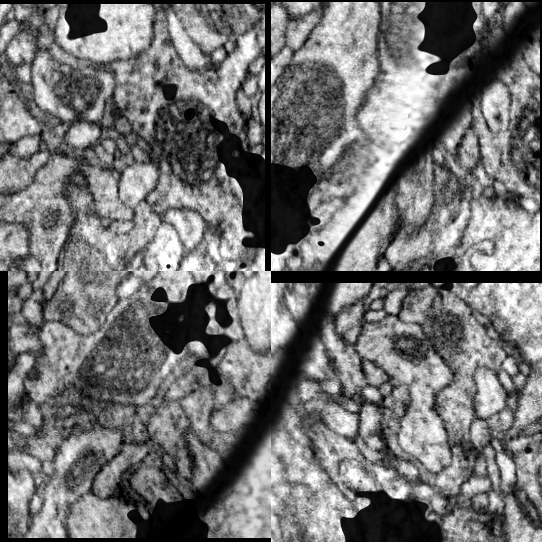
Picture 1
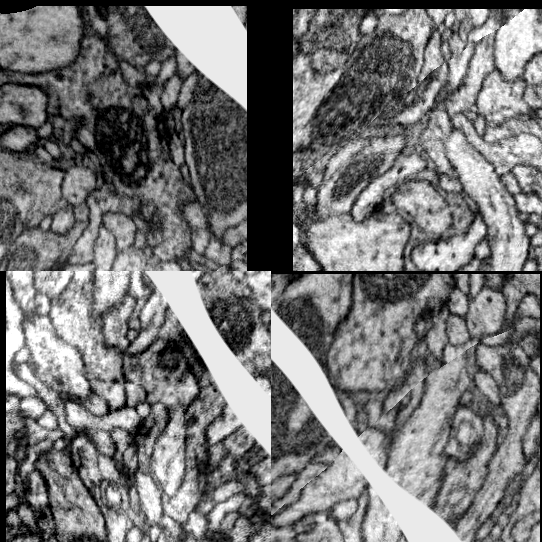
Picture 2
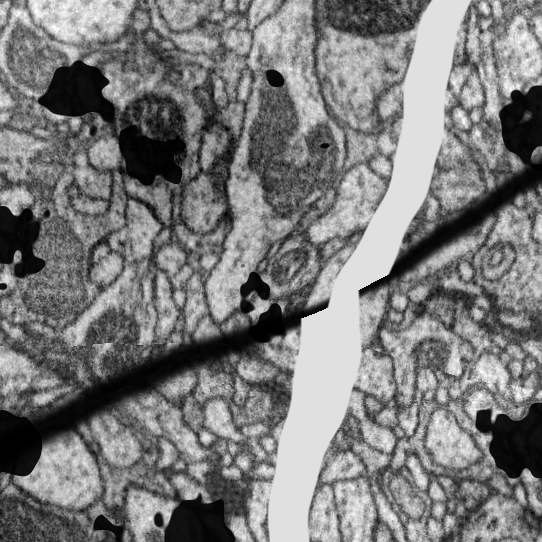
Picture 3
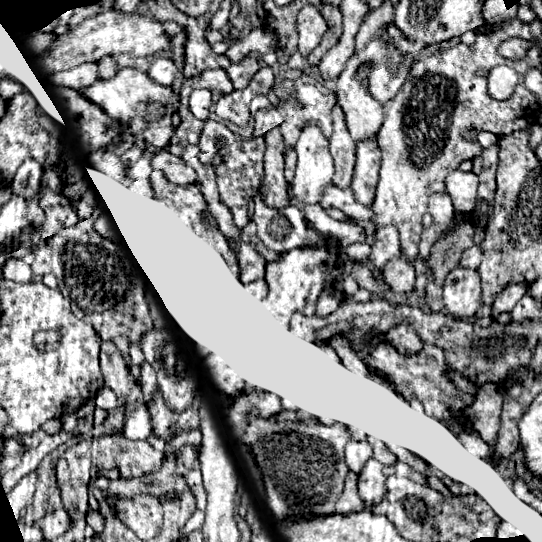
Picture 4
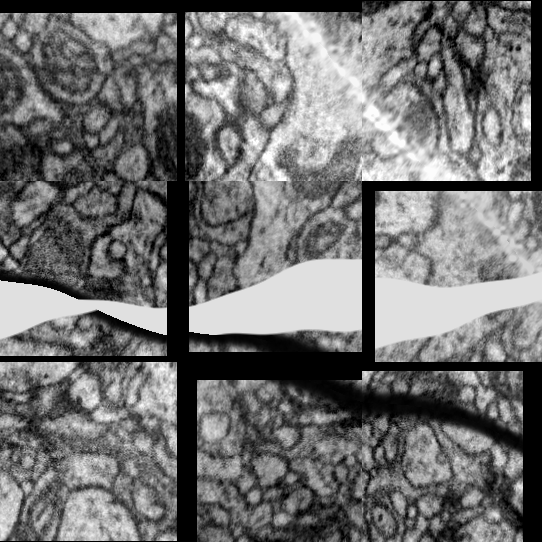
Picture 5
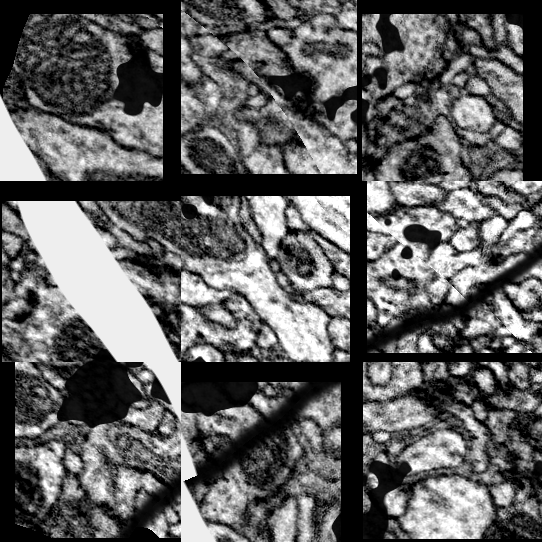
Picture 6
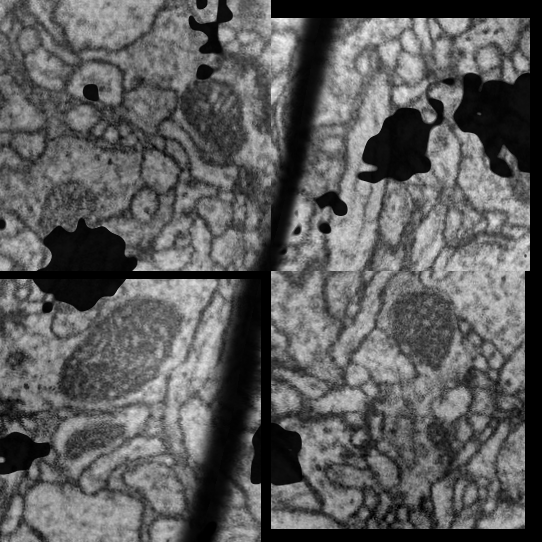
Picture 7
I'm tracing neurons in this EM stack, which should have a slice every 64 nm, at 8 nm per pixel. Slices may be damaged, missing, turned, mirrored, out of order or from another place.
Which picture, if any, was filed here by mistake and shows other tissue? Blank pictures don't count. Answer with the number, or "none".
none

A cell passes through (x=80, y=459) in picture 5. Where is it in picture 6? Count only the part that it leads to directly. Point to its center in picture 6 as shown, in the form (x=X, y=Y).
(x=393, y=497)

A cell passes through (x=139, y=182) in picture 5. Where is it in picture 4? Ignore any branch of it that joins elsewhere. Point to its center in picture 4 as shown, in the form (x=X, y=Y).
(x=397, y=272)

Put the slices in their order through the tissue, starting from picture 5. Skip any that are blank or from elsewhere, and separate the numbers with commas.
5, 3, 6, 1, 2, 7, 4

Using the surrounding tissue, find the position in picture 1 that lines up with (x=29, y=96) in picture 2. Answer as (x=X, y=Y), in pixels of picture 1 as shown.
(x=89, y=88)

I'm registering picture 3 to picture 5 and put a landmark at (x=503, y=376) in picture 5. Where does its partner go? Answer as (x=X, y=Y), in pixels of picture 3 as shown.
(x=506, y=302)

